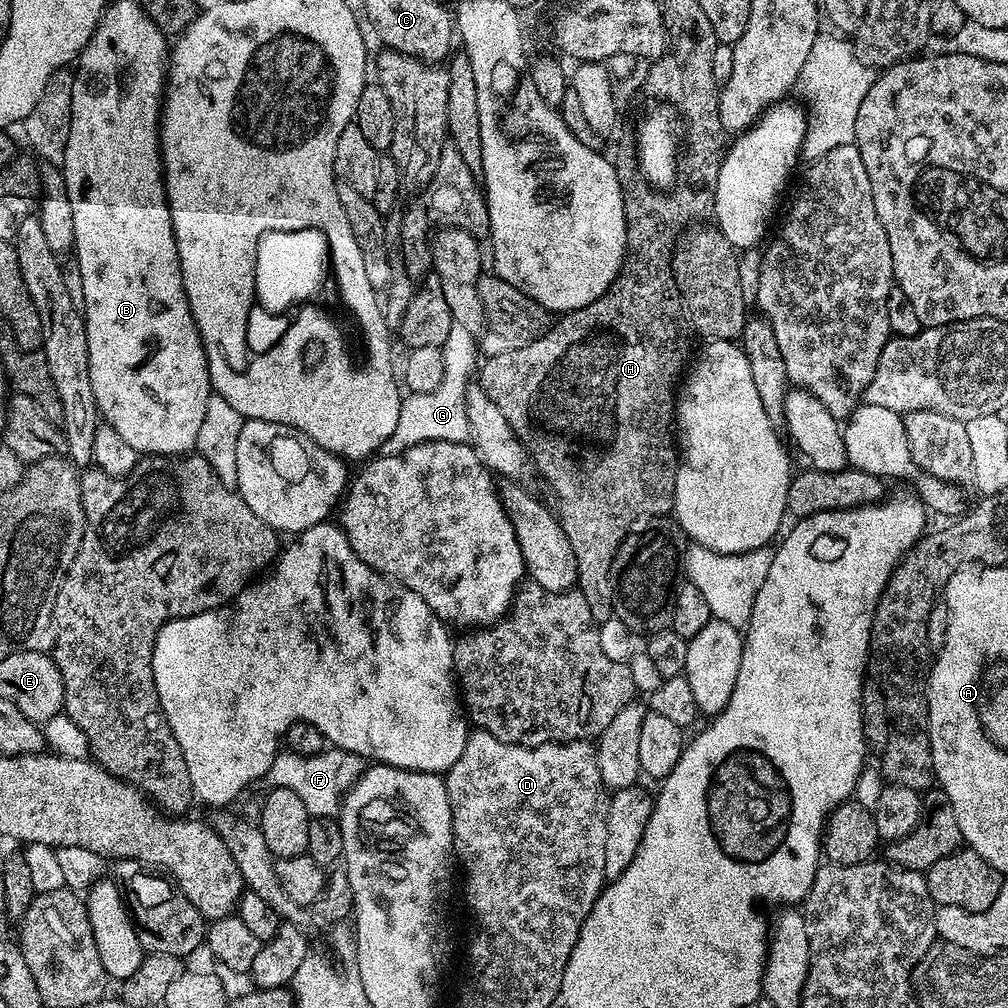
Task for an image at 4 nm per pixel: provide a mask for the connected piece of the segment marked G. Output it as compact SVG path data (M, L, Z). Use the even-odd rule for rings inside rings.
M453 323L443 349L446 374L442 376L442 382L438 382L434 390L414 392L401 399L398 426L394 426L394 434L390 434L388 441L382 445L379 455L400 456L422 442L445 440L462 444L469 439L466 398L478 368L478 340L473 332L466 330L466 326Z

